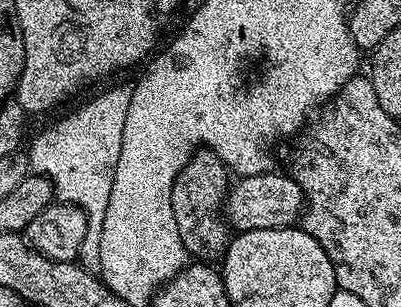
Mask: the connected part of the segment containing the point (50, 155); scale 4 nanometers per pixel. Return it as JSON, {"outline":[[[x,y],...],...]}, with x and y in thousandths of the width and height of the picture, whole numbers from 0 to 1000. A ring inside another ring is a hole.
{"outline":[[[299,332],[299,339],[209,339],[192,365],[180,365],[172,378],[152,384],[142,404],[122,410],[112,430],[100,430],[80,456],[80,472],[65,482],[65,505],[70,511],[70,544],[87,570],[115,573],[130,596],[130,619],[137,648],[155,664],[182,664],[197,678],[209,681],[214,710],[219,713],[219,746],[214,749],[214,775],[200,805],[200,834],[207,857],[219,866],[237,863],[244,850],[244,788],[254,775],[254,710],[264,710],[264,671],[274,671],[274,619],[284,619],[284,554],[294,554],[294,502],[304,502],[304,423],[314,410],[314,358],[319,355],[317,336]]]}

